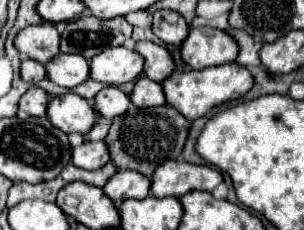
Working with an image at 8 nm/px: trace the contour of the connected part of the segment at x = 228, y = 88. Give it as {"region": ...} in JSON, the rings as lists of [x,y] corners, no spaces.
{"region":[[[226,63],[226,65],[206,67],[198,71],[184,71],[184,73],[176,71],[174,75],[170,75],[170,79],[166,79],[166,83],[162,83],[162,87],[166,93],[168,105],[178,109],[182,115],[186,115],[186,119],[192,121],[192,119],[204,117],[208,111],[212,111],[222,103],[244,97],[254,87],[254,77],[244,65]]]}

